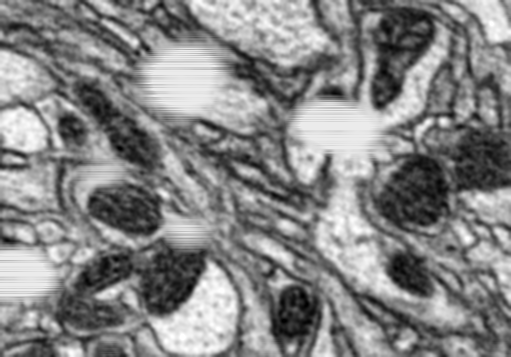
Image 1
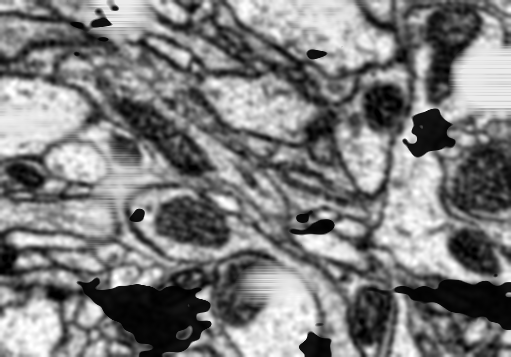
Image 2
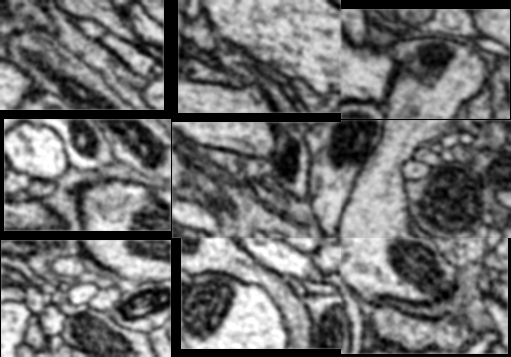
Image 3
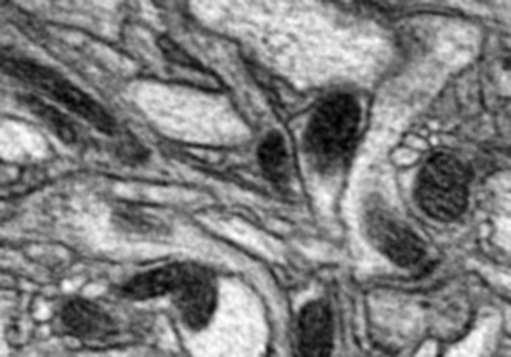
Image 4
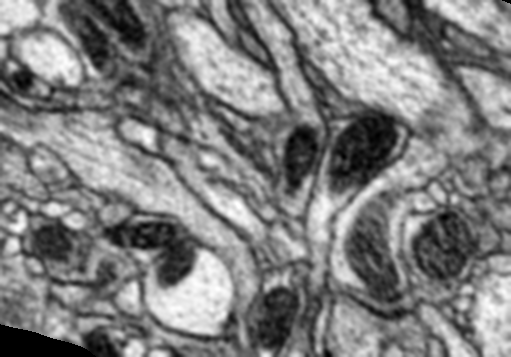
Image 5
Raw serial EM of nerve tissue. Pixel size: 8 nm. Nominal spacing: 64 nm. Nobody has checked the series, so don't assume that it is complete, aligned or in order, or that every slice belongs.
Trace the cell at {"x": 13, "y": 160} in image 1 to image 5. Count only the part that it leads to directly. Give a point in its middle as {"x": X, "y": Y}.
{"x": 68, "y": 99}

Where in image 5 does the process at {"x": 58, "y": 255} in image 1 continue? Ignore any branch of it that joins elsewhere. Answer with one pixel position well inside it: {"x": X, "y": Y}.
{"x": 52, "y": 209}

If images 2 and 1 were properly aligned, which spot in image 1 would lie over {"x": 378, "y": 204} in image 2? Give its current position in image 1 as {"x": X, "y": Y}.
{"x": 311, "y": 203}

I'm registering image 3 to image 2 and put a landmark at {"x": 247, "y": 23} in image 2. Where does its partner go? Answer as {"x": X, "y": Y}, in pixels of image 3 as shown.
{"x": 231, "y": 41}

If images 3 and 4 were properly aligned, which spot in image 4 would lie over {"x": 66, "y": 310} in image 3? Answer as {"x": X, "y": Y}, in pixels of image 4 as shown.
{"x": 58, "y": 296}

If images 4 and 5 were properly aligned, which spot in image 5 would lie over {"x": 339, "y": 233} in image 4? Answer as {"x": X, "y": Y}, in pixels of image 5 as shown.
{"x": 323, "y": 239}

